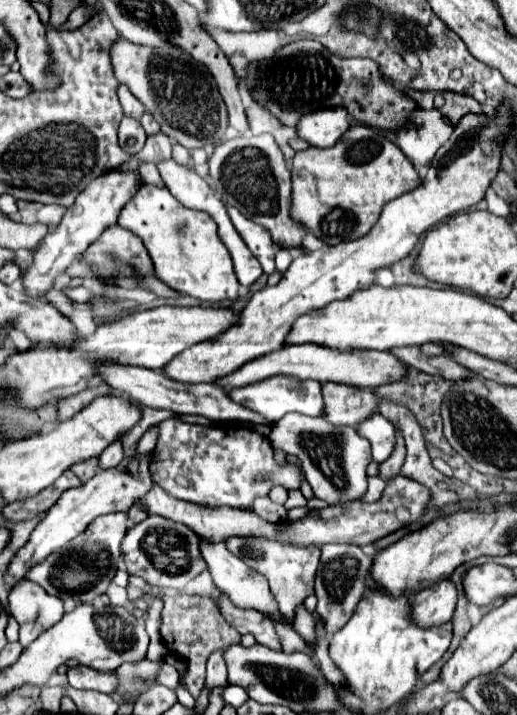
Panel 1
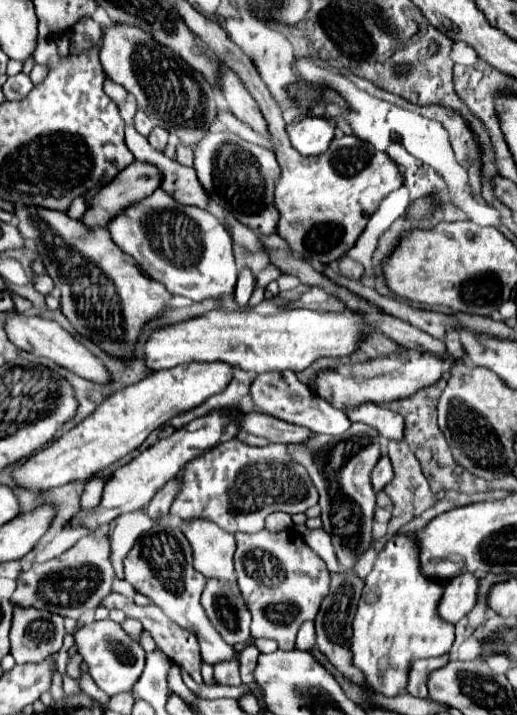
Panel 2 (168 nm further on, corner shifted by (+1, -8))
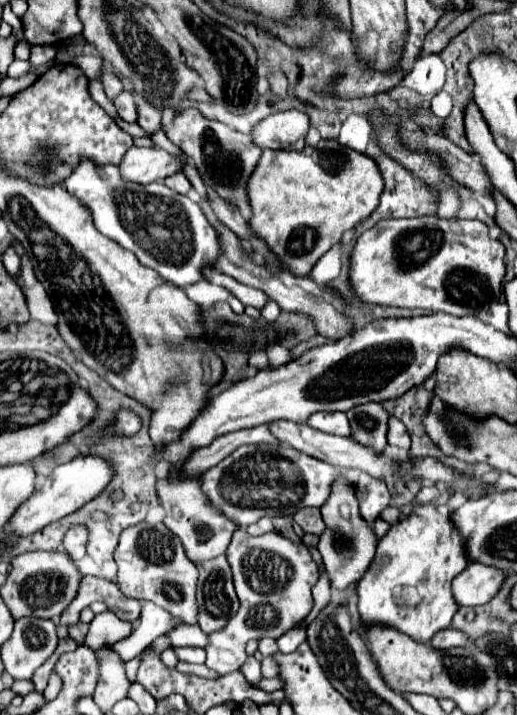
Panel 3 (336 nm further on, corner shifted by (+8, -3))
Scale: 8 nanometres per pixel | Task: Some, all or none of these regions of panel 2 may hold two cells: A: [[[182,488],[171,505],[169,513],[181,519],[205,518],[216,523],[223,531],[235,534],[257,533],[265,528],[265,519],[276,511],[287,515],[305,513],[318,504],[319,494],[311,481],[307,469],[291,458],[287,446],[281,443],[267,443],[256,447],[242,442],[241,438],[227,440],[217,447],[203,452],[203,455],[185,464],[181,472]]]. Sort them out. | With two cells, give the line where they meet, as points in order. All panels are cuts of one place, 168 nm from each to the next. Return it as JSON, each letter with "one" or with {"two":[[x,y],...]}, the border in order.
{"A":"one"}

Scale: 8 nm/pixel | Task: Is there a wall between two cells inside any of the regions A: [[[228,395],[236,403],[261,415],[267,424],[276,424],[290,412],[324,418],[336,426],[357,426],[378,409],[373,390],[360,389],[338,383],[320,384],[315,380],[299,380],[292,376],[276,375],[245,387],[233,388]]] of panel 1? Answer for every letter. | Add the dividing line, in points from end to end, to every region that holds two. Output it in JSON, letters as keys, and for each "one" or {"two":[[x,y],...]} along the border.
{"A":{"two":[[323,384],[320,389],[323,404],[321,417]]}}

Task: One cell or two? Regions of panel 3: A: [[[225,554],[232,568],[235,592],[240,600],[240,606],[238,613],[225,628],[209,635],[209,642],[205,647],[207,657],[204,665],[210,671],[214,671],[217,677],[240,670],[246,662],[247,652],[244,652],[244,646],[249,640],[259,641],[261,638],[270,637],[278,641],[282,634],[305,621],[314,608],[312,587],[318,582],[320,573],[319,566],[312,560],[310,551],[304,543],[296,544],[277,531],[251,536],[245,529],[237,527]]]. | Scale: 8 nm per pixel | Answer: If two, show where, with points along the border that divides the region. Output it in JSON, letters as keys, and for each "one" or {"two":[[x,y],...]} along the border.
{"A":"one"}

